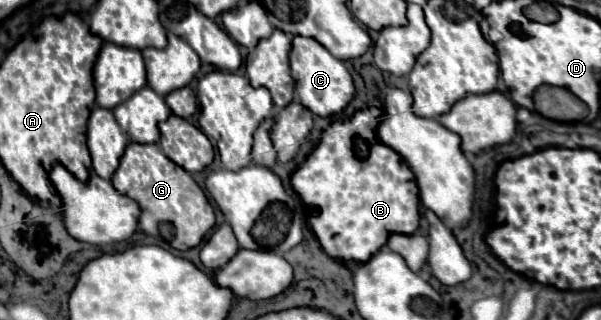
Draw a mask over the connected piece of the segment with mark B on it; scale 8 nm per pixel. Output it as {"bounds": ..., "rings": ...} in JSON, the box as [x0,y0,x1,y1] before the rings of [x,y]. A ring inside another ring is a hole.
{"bounds":[291,107,419,263],"rings":[[[367,107],[367,109],[357,111],[349,121],[343,121],[343,123],[337,121],[337,123],[329,125],[329,127],[323,131],[323,135],[321,135],[319,145],[309,153],[309,157],[305,159],[305,163],[291,175],[291,187],[295,189],[295,193],[299,195],[299,199],[301,199],[305,205],[313,205],[313,207],[317,209],[317,215],[315,215],[315,217],[309,217],[309,227],[311,227],[311,231],[315,233],[315,237],[317,237],[317,241],[321,243],[323,251],[325,251],[329,257],[333,257],[333,259],[337,259],[337,261],[343,261],[343,263],[347,263],[347,261],[357,261],[357,263],[369,261],[369,257],[371,257],[375,251],[379,251],[379,249],[387,243],[387,239],[389,239],[391,233],[411,235],[411,233],[415,233],[415,229],[419,227],[419,191],[417,191],[417,185],[415,185],[415,175],[411,173],[411,169],[407,167],[407,163],[405,163],[393,149],[389,149],[387,145],[383,145],[383,143],[377,139],[375,129],[377,129],[379,117],[381,117],[381,111],[379,111],[379,109]]]}

